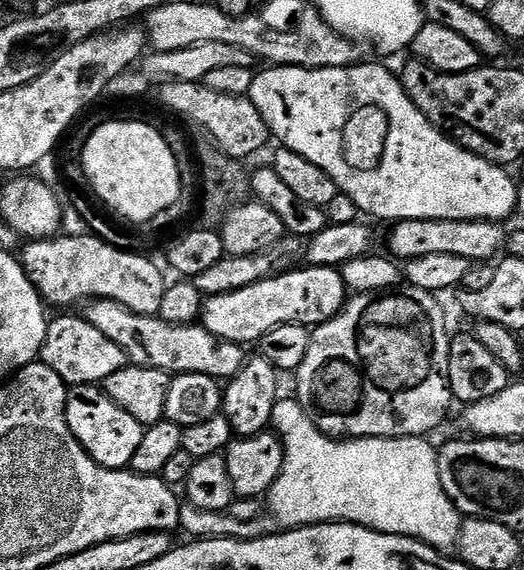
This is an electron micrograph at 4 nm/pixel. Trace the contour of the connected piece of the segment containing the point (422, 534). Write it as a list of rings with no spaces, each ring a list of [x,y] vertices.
[[[285,397],[278,398],[275,405],[275,413],[273,414],[273,422],[271,424],[272,430],[281,439],[282,445],[285,446],[285,460],[283,461],[283,469],[279,473],[279,477],[271,485],[271,489],[267,492],[267,500],[269,499],[269,507],[267,503],[267,515],[273,519],[265,519],[266,517],[259,517],[250,523],[235,523],[233,518],[227,513],[218,513],[215,511],[204,511],[203,509],[195,509],[195,505],[186,502],[181,509],[181,525],[180,530],[186,531],[189,537],[194,540],[200,541],[202,539],[262,539],[265,535],[273,532],[288,531],[294,527],[313,527],[317,523],[355,523],[359,527],[369,527],[372,531],[379,531],[382,535],[402,535],[408,539],[418,539],[421,543],[426,543],[428,547],[433,547],[442,553],[449,553],[449,551],[458,546],[461,541],[461,525],[463,516],[458,511],[457,506],[449,500],[447,493],[443,489],[443,485],[439,481],[439,465],[437,464],[436,446],[432,447],[428,442],[430,441],[425,437],[410,437],[407,439],[347,439],[338,441],[324,435],[318,427],[309,419],[308,413],[304,411],[296,398]]]

